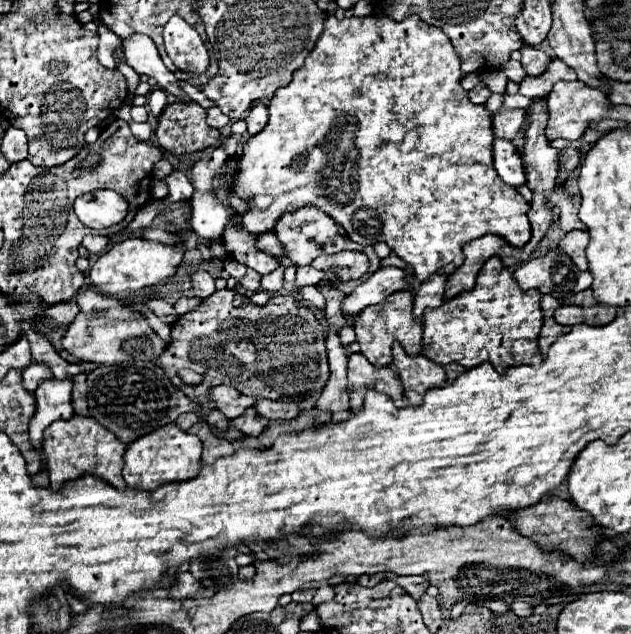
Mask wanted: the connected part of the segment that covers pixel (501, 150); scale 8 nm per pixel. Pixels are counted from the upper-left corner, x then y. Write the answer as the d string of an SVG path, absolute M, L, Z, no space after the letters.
M503 138L493 140L493 164L495 164L499 178L505 184L515 186L515 188L521 186L521 184L527 184L525 170L523 170L523 164L521 164L521 156L515 150L513 142L503 140Z

